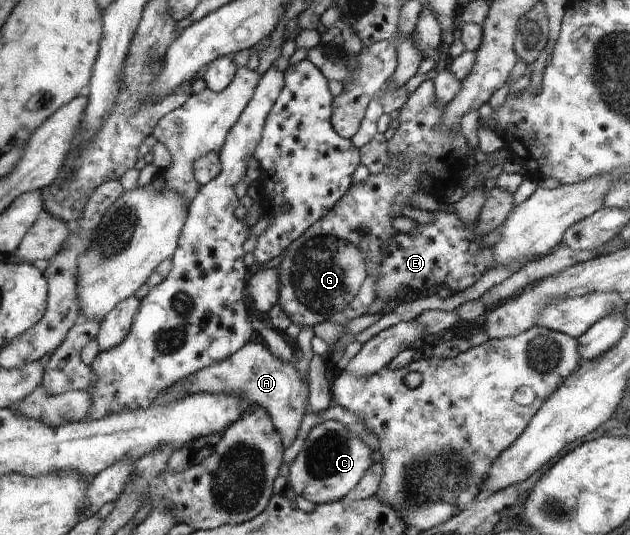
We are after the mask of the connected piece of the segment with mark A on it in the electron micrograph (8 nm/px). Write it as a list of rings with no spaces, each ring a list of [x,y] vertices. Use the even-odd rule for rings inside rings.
[[[250,343],[245,348],[238,349],[233,356],[217,364],[203,368],[201,371],[184,377],[173,384],[165,393],[160,393],[155,399],[160,401],[166,393],[182,389],[184,393],[228,393],[228,395],[244,395],[252,404],[257,404],[266,410],[272,418],[273,425],[281,433],[281,439],[286,449],[294,443],[303,417],[308,412],[308,395],[310,389],[308,379],[303,379],[295,365],[286,363],[284,359],[274,357],[274,353],[264,343]]]

